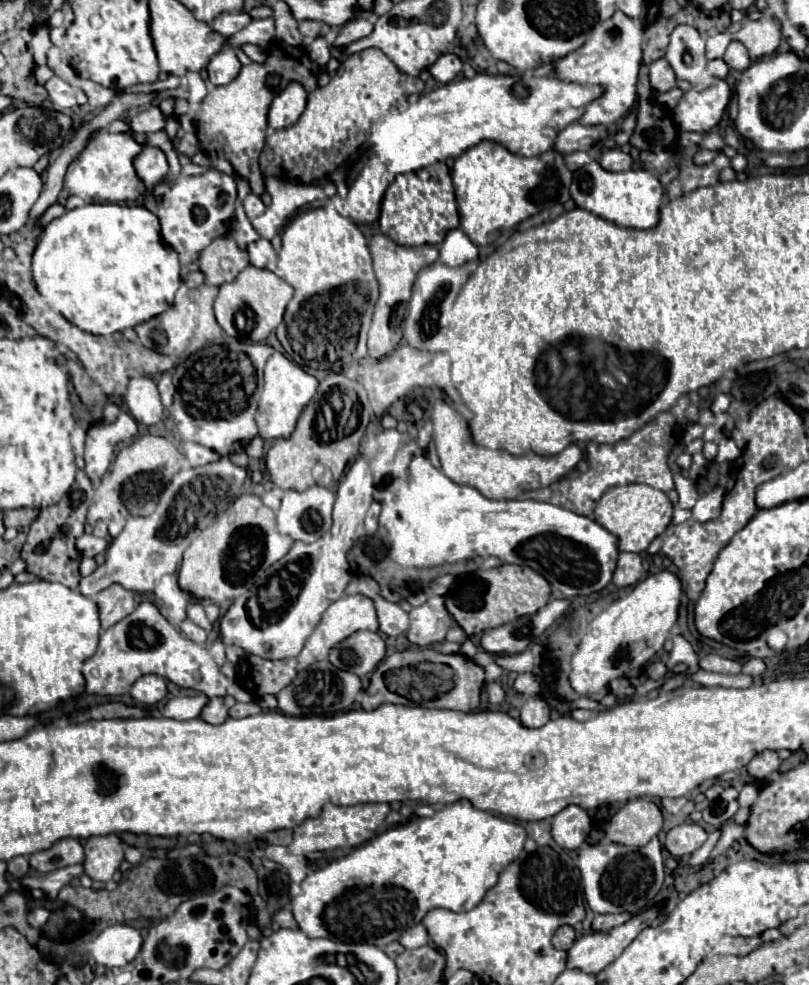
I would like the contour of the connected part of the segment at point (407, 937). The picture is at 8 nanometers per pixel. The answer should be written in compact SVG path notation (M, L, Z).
M414 924L412 928L408 928L408 930L400 936L398 942L400 942L404 948L412 950L412 948L420 948L420 946L430 944L430 936L428 936L424 924Z

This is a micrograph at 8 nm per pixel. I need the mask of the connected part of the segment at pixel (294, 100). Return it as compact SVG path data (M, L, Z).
M290 82L270 104L270 124L274 128L292 126L304 112L308 92L298 82Z

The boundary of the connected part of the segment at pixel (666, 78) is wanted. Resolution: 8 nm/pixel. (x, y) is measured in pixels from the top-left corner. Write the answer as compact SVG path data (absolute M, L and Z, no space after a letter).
M656 60L650 66L650 84L654 92L664 92L664 90L674 88L674 72L664 60Z

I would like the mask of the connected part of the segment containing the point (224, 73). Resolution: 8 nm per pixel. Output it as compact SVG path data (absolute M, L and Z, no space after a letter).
M226 46L222 48L208 64L208 80L214 84L214 86L224 86L224 84L230 84L242 70L242 64L238 62L236 58L236 52L232 46Z

